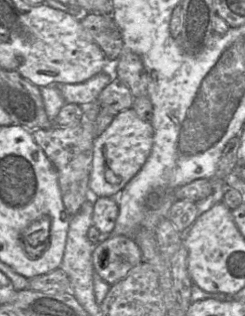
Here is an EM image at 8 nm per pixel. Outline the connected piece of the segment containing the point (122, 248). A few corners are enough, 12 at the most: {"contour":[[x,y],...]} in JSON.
{"contour":[[124,235],[99,242],[94,272],[110,285],[142,261]]}

